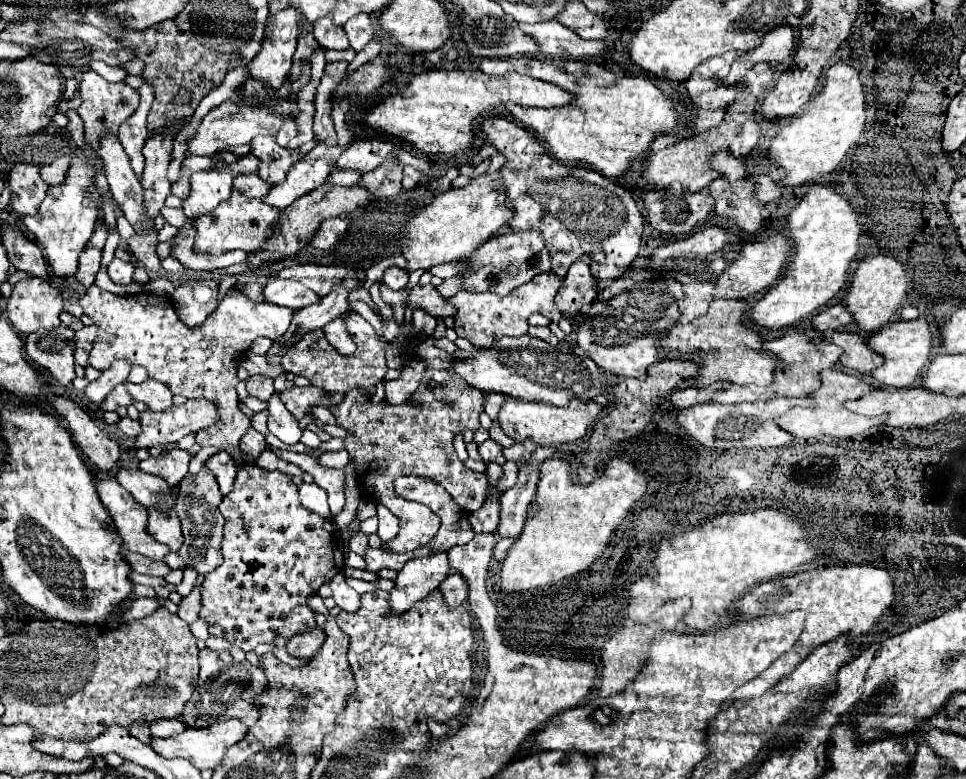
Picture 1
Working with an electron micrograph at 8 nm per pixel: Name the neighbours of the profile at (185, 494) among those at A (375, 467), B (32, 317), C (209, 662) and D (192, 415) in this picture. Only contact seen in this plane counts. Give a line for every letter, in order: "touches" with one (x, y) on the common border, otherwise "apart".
A: apart
B: apart
C: apart
D: apart

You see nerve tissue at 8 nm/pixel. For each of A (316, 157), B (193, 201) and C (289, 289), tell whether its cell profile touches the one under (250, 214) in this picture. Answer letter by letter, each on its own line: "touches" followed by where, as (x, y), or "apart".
A: touches (270, 204)
B: touches (229, 195)
C: apart

